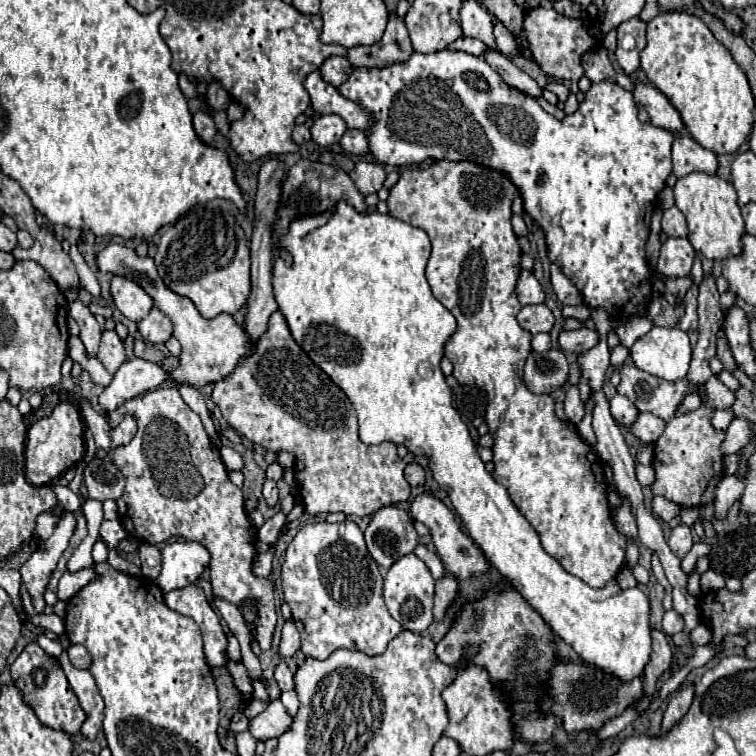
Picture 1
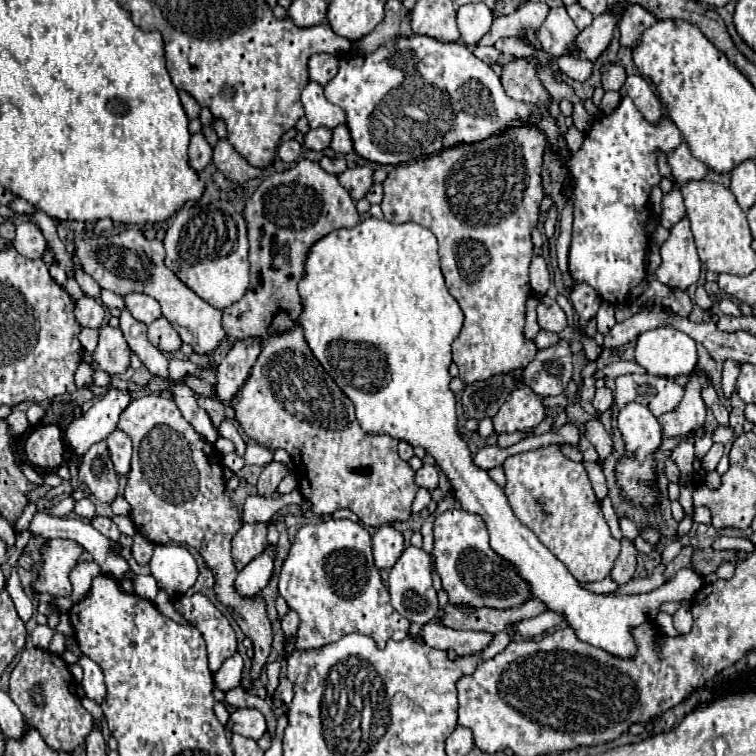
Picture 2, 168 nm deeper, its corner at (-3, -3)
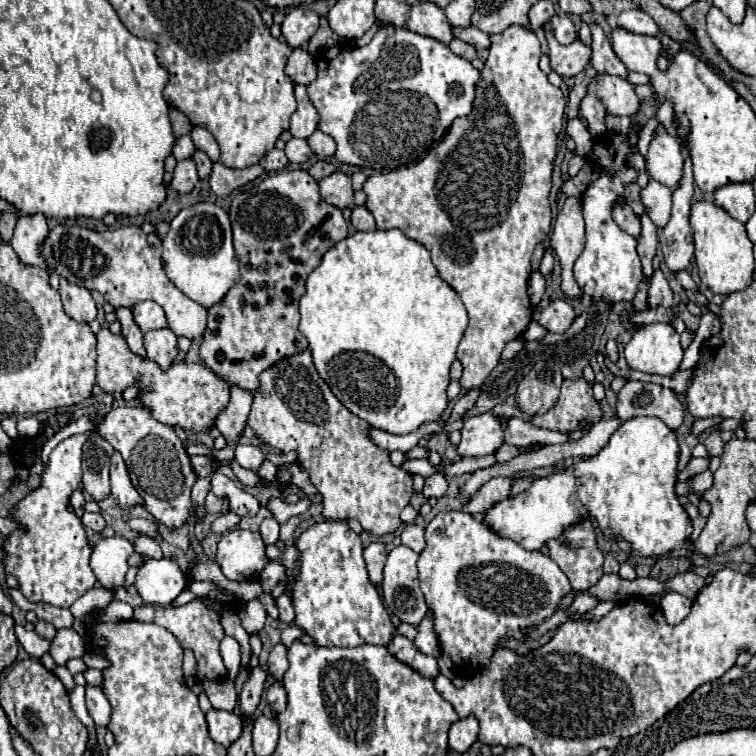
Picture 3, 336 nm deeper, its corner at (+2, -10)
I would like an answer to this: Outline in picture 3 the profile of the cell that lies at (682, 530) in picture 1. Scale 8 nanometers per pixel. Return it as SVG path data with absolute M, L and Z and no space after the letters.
M693 458L693 460L685 466L685 470L679 472L679 480L687 480L687 476L693 476L693 474L703 472L705 466L707 466L707 458Z

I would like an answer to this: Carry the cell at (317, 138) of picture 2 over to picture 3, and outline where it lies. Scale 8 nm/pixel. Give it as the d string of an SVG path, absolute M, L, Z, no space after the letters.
M291 138L287 144L285 144L285 156L289 162L293 164L305 164L307 160L313 158L313 150L309 148L309 144L305 140L299 140L299 138Z

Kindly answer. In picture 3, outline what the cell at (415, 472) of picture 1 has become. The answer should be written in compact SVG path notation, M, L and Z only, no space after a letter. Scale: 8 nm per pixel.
M433 474L429 478L425 478L425 486L423 486L423 496L425 498L441 498L447 492L447 478L443 474Z

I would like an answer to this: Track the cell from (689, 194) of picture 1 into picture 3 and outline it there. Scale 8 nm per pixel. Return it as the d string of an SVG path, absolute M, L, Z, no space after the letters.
M693 202L691 204L691 228L695 234L695 264L701 282L721 296L745 290L753 282L755 262L753 262L753 242L747 238L745 224L731 218L723 208L713 202Z

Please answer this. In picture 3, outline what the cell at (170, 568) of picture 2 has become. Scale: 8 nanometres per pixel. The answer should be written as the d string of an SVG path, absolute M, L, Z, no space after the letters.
M169 558L147 560L135 578L135 588L145 604L169 606L187 586L187 576Z

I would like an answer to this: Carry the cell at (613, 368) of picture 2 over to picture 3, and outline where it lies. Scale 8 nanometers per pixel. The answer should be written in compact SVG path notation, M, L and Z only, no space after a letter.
M719 430L711 432L711 436L705 440L705 446L707 446L707 452L711 456L721 456L721 452L723 452L723 440L719 436Z

